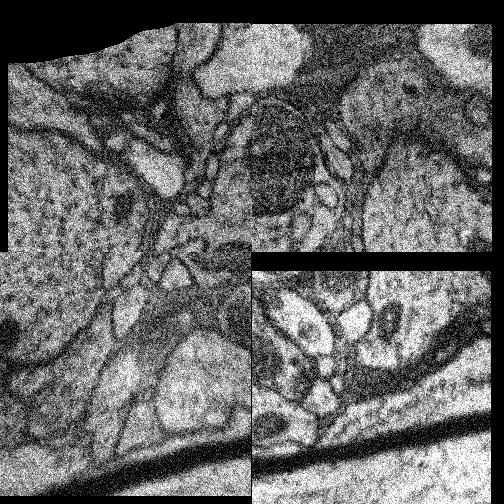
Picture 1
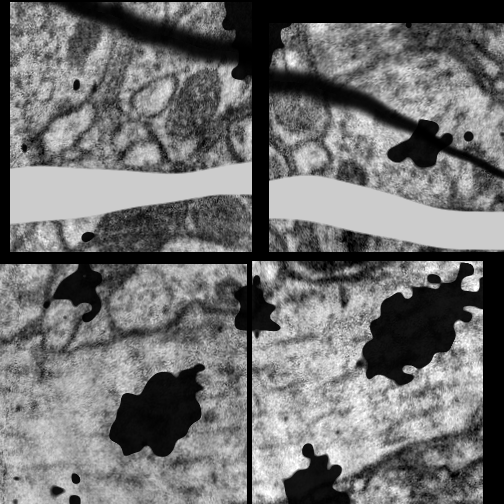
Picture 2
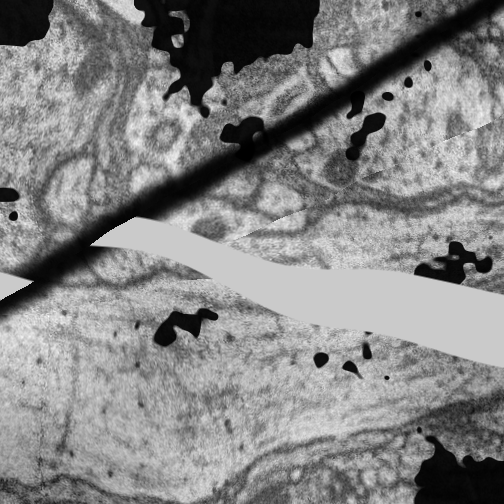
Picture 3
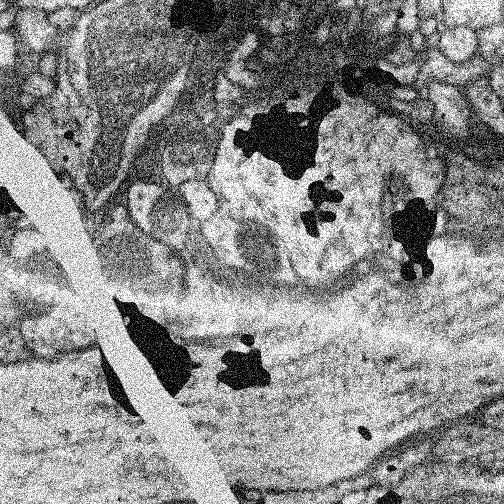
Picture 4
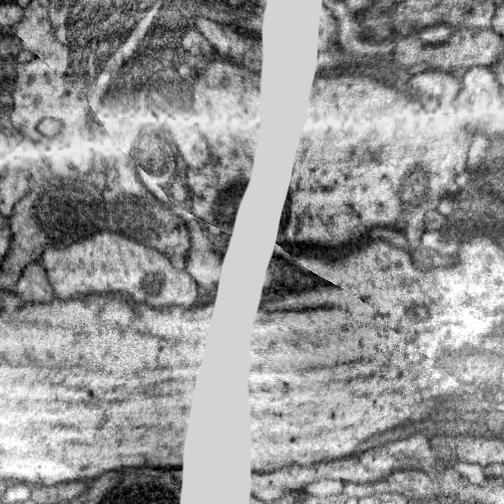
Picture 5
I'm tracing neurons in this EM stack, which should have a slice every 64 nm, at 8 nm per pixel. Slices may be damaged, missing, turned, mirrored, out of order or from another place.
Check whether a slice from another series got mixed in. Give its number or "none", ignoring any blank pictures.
none

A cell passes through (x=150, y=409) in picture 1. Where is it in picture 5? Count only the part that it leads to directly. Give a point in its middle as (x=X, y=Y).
(x=34, y=286)

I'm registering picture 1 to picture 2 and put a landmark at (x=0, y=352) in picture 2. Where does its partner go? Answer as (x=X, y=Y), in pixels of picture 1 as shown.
(x=51, y=456)

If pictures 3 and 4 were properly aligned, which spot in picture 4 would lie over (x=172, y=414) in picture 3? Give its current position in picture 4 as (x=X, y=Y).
(x=93, y=448)

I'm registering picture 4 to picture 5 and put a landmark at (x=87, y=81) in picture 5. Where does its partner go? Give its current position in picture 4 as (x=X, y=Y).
(x=118, y=140)

